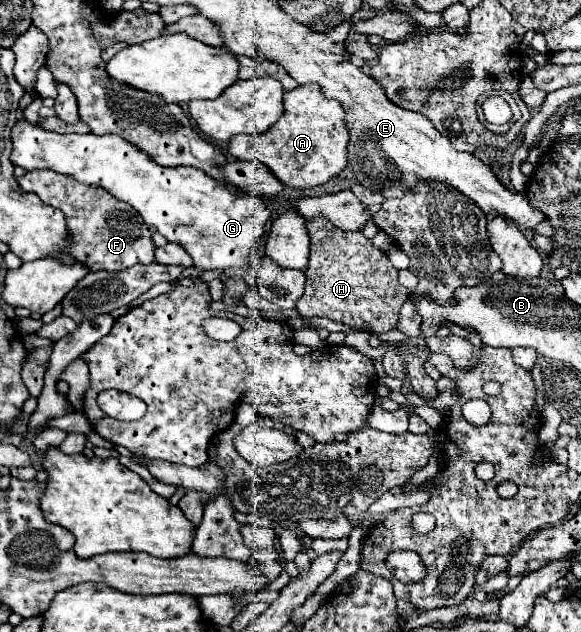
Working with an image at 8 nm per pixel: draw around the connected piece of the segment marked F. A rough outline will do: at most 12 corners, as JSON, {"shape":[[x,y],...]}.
{"shape":[[52,170],[18,178],[62,210],[92,272],[154,262],[154,230],[104,188]]}

